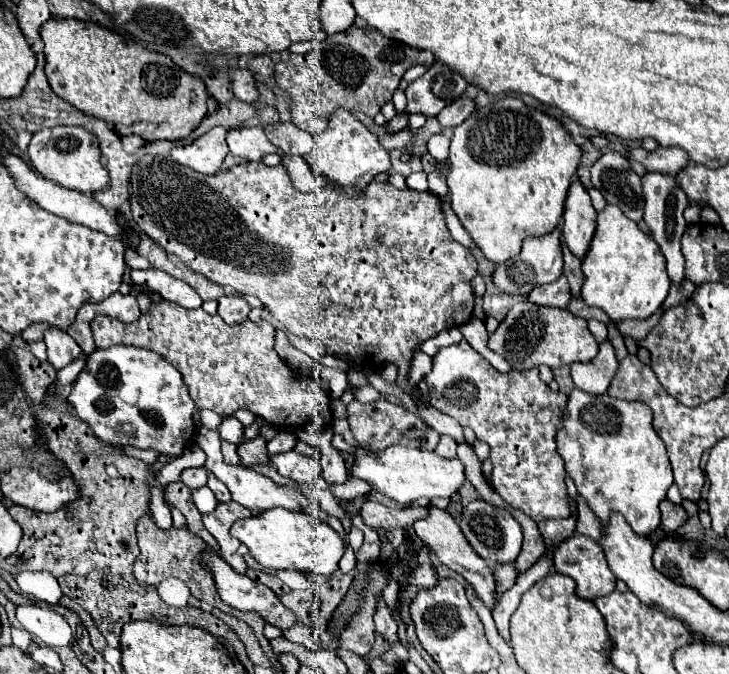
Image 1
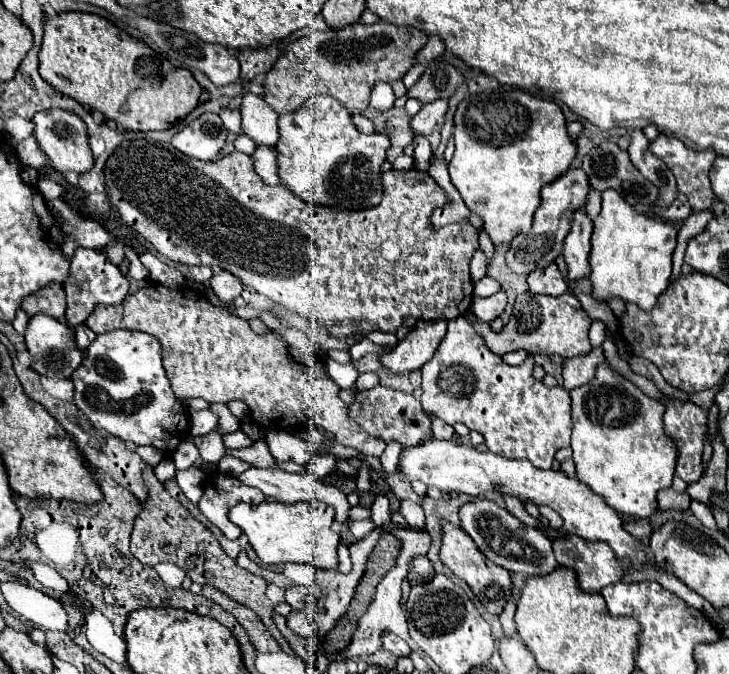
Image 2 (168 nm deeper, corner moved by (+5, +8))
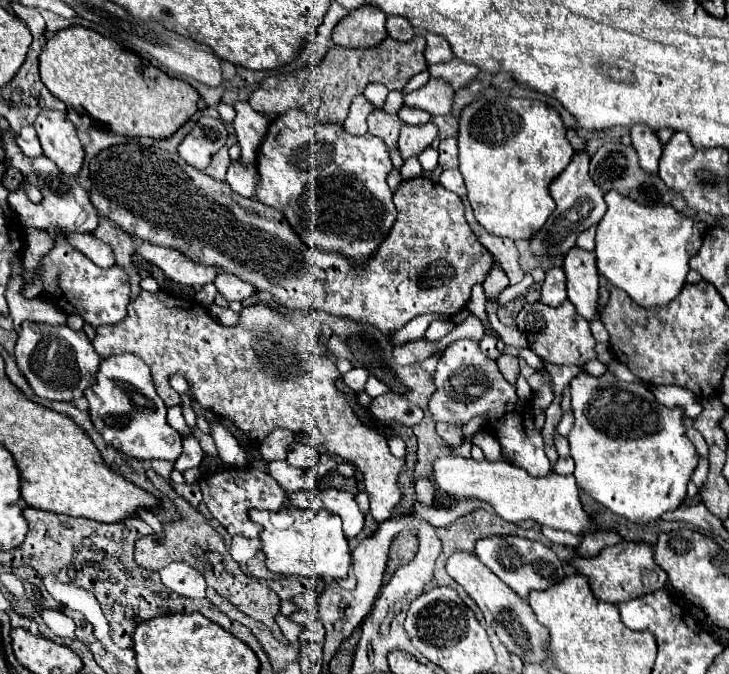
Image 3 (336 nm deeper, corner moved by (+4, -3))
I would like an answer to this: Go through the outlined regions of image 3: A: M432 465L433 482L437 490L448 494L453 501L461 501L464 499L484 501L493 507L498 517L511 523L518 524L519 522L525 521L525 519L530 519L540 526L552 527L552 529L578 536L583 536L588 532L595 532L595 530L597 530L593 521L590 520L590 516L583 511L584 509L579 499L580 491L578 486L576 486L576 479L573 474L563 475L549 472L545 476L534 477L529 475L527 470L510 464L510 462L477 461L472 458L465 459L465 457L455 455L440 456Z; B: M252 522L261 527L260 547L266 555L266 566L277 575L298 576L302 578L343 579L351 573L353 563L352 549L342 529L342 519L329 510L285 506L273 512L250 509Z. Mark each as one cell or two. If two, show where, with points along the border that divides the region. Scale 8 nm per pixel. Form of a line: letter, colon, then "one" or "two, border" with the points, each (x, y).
A: one
B: one

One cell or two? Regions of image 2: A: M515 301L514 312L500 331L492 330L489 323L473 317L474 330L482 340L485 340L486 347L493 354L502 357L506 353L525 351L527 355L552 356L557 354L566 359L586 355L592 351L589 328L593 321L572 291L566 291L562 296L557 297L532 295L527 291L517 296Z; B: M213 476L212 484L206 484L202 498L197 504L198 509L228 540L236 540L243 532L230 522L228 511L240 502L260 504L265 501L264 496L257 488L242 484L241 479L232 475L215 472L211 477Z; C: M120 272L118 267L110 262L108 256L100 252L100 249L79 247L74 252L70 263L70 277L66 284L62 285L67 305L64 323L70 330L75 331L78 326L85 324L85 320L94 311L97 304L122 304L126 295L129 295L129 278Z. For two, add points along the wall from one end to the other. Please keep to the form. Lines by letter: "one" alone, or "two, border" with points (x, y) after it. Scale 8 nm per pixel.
A: one
B: one
C: one

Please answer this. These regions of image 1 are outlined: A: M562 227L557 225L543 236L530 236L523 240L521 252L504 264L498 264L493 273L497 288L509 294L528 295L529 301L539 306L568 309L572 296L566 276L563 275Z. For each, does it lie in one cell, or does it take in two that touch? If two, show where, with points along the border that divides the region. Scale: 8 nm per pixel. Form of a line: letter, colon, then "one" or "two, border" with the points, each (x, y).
A: two, border (562, 275), (547, 283), (536, 285), (528, 294)

